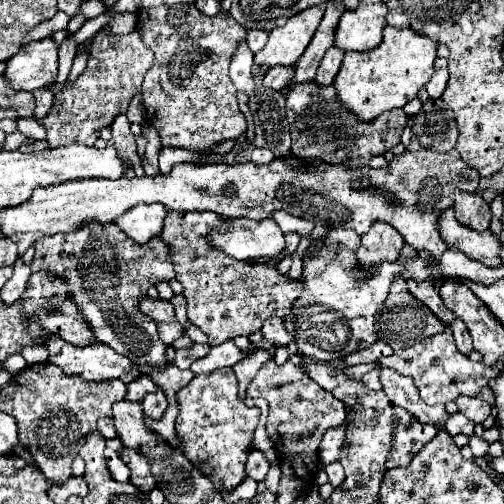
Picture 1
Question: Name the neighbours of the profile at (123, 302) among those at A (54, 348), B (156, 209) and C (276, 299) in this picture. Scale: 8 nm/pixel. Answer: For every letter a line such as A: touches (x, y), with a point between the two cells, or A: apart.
A: touches (118, 353)
B: touches (133, 239)
C: touches (169, 255)

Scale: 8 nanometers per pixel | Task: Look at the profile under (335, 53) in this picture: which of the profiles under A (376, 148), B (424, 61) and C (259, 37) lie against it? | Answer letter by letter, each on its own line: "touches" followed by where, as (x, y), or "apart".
A: touches (321, 83)
B: touches (340, 66)
C: apart

